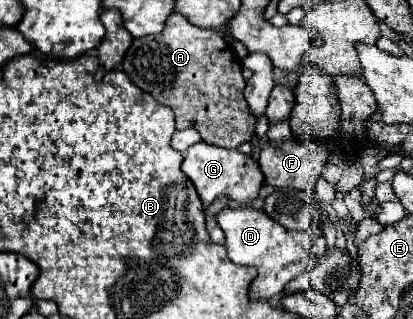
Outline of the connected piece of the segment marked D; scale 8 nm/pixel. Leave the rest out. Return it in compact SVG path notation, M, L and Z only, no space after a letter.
M250 206L244 208L224 208L218 214L218 224L226 234L228 258L232 262L244 262L246 266L256 267L258 276L250 286L250 296L270 300L276 294L282 294L286 284L314 266L314 254L304 246L306 232L290 232L272 218L264 210L256 210Z

